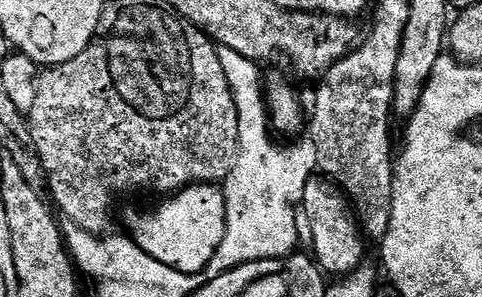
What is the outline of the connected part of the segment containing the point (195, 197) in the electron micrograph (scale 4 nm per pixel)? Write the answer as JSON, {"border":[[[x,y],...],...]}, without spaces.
{"border":[[[200,183],[171,194],[155,211],[128,216],[126,227],[130,230],[127,231],[129,238],[144,249],[148,257],[154,257],[180,273],[198,274],[212,261],[213,254],[224,240],[225,217],[223,188],[212,183]]]}

